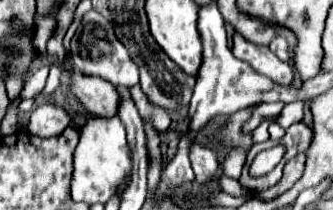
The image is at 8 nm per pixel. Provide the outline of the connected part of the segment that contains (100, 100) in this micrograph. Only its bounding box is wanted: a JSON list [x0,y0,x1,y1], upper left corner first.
[70,71,120,117]

